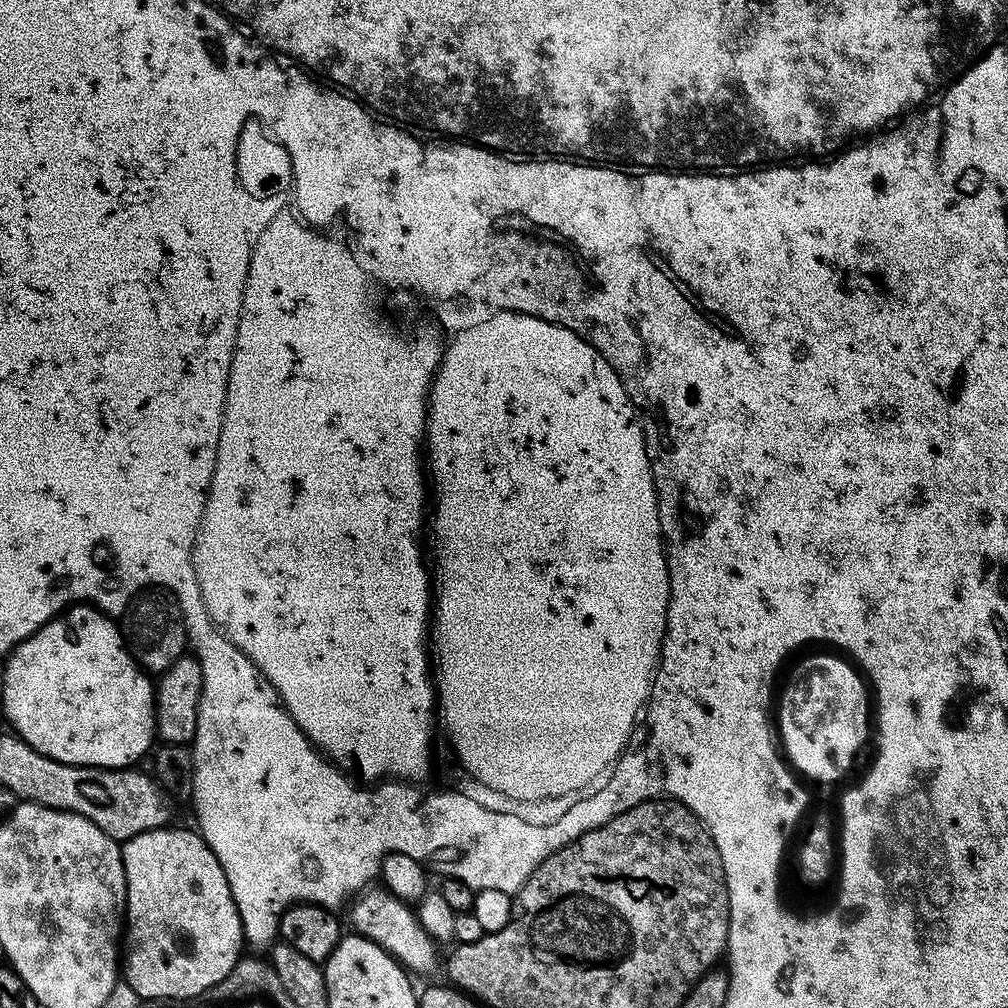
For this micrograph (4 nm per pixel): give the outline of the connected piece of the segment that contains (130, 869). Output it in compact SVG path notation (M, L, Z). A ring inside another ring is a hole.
M165 826L146 830L134 838L120 844L120 857L126 878L126 935L122 940L122 976L130 987L137 992L140 998L148 1000L188 1000L191 996L203 997L204 991L226 978L237 960L241 959L240 947L245 947L244 931L240 925L240 915L236 909L234 898L230 894L230 886L226 882L226 874L218 862L218 858L210 850L210 846L200 835L199 831L188 828L172 828Z

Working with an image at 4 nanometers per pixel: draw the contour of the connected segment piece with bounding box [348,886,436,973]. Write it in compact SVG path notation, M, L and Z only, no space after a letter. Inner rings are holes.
M370 886L349 905L348 910L348 916L355 927L353 929L394 955L405 969L415 973L435 968L435 941L420 924L415 909L392 892L382 886Z

